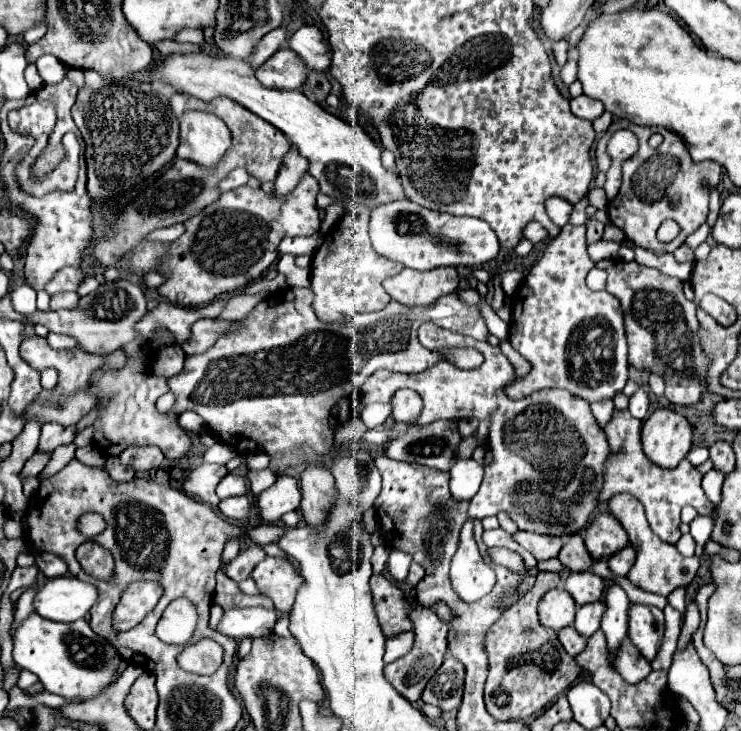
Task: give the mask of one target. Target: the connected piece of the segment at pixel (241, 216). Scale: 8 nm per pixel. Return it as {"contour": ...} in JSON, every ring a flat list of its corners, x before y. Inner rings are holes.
{"contour":[[306,172,300,178,300,184,284,198,280,198,274,190,266,192,262,190,262,186,252,188,248,184,224,192,218,202,204,208,198,216,186,220,184,234,170,242,170,250,158,266,158,274,164,276,164,284,158,286,158,294,178,306,200,308,204,304,210,304,220,294,242,290,244,286,260,278,262,272,278,258,278,244,284,236,312,236,320,230,320,212,316,206,318,192,318,180,310,172]]}

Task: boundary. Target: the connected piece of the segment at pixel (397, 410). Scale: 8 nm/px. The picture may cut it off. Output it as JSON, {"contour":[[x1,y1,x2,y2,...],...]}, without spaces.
{"contour":[[398,390,392,396,392,416,396,422,412,424,422,410,422,398,414,390]]}

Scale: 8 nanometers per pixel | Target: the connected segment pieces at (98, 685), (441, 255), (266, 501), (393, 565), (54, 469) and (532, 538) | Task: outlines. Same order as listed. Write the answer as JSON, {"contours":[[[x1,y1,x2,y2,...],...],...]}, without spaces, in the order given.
{"contours":[[[30,614,24,622,18,624,12,642,14,662,20,668,36,674,48,692,60,694,70,700,92,700,94,696,104,692,104,688,116,680,116,668,122,660,112,644,92,632,86,620,64,624,46,620,38,614]],[[398,200,374,208,370,216,370,238,376,252,414,270,434,270,440,266,480,266,494,260,500,250,494,230,484,220,434,212,410,200]],[[280,474,278,480,258,496,260,518,268,524,274,524,282,514,298,510,300,506,300,488,294,476]],[[392,550,390,558,388,558,388,574,390,574,390,578,396,580,396,582,402,582,406,578,406,574,408,574,410,562,412,562,412,558,406,552]],[[68,444,68,446,60,446,60,448,56,448,56,452,52,454,50,462,46,464,46,468,38,474,38,480,46,480,46,478,58,474,58,472,60,472,60,470,62,470,62,468,74,458,74,450,76,450,74,444]],[[516,532,514,534,516,542,522,544,536,560,548,560,548,558,556,558,560,548,562,548,562,540,556,536,542,536,542,534,530,534,530,532]]]}

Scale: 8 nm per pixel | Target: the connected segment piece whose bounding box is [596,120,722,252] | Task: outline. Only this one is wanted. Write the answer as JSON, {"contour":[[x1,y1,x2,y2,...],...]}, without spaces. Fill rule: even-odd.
{"contour":[[616,120,616,122,612,122,610,128,608,128,608,132,604,132,598,138,598,144,596,144,596,166,598,168,608,168,610,166,610,156,606,154,606,144,610,140,610,136,616,130,622,130,622,128,632,130,638,136,640,148,622,166,622,188,620,188,616,200,608,202,610,222,616,224,618,228,622,228,626,232,626,238,634,240,638,246,642,246,646,250,652,250,652,252,674,252,680,244,684,244,686,236,690,236,694,230,698,230,706,222,710,190,702,188,702,180,708,180,710,186,718,186,720,176,722,176,722,168,716,162,694,162,690,158,690,152,686,148,684,140,680,136,668,132,666,128,640,128,640,126,636,126,636,124,628,122,628,120],[654,132,658,132,658,134,664,136,664,142,656,150,648,146,648,138],[672,158,678,160,680,168,678,168,678,174,674,176,672,184,666,186,666,190,662,194,664,176,668,176,668,166,670,166],[666,218,672,218,672,220,678,222,680,234,672,242,662,244,656,238,656,230,658,230,658,226]]}

